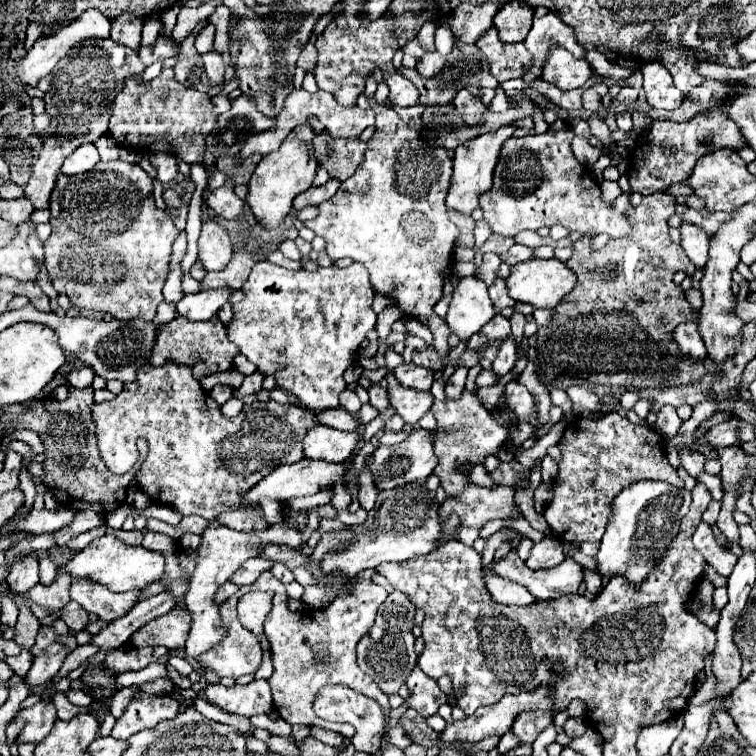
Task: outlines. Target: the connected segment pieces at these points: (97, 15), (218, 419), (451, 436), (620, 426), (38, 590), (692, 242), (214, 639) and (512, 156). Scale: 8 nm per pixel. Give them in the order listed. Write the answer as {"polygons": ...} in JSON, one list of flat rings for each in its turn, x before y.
{"polygons":[[[87,9,87,11,79,17,79,19,71,21,69,25,59,27,57,31,53,31,53,33,49,33,49,35,43,35,41,39,37,39,37,41,33,43,31,51,23,57,23,61,21,61,19,69,17,69,19,81,21,81,23,85,33,85,33,87,35,87,35,83,37,83,43,75,51,73,51,71,53,71,53,67,55,67,55,65,57,65,63,57,73,55,73,53,71,53,73,49,77,49,81,43,91,41,91,39,109,38,110,29,111,23,107,17,99,11,99,9]],[[173,361,159,367,145,363,137,371,137,381,125,383,113,401,95,403,91,417,97,425,97,435,127,433,147,439,149,455,137,471,135,481,139,489,151,497,151,503,173,507,181,515,201,515,205,519,229,511,229,501,237,501,245,489,251,489,269,469,275,469,275,465,301,461,301,437,305,429,315,425,309,409,281,405,277,401,243,405,237,417,225,417,213,397,207,395,201,383,191,375,189,365]],[[463,391,459,399,447,397,445,401,435,401,431,405,431,413,437,419,437,429,433,431,433,451,439,459,433,473,441,479,441,487,445,489,447,497,457,497,471,485,465,467,477,463,483,465,489,455,497,455,509,437,509,427,497,423,491,411,483,407,479,397,469,391]],[[607,413,607,415,597,417,597,419,575,419,575,421,571,421,557,447,561,449,563,459,559,463,559,473,557,473,555,485,553,485,553,489,555,489,553,501,545,509,543,517,547,519,549,527,557,535,557,539,563,539,563,541,569,541,569,543,601,541,601,537,605,533,605,525,611,517,611,505,613,505,615,495,623,487,627,487,635,481,655,479,655,481,671,483,679,489,683,487,683,481,679,479,677,471,667,461,663,437,657,431,653,431,651,427,631,423,627,417,623,417,619,413]],[[55,565,53,583,51,585,37,583,29,591,29,597,31,597,33,603,49,607,53,611,53,615,57,615,59,609,65,607,67,601,69,601,69,585,71,585,71,575,65,571,63,565]],[[683,223,679,227,679,231,681,231,681,237,683,237,681,247,685,249,687,257,695,263,695,267,705,267,705,261,709,259,709,255,707,255,709,235,703,229,689,225,689,223]],[[211,523,201,537,203,537,203,541,199,545,197,569,189,581,189,591,185,595,185,607,193,613,193,629,189,631,185,651,187,651,187,657,195,659,197,663,201,661,203,653,217,647,227,635,227,629,225,629,221,613,219,613,219,605,213,601,213,595,233,575,233,571,237,571,241,567,241,563,245,563,247,559,259,557,267,545,279,545,279,547,287,547,287,549,299,549,303,545,301,533,287,525,273,525,269,529,243,533,243,531,235,531,235,529]],[[565,127,541,135,509,137,503,143,495,165,493,187,481,195,481,209,493,233,513,237,521,229,537,231,541,227,563,225,581,235,605,233,611,239,629,235,629,219,625,213,619,213,613,203,603,201,599,183,591,171,575,159,571,139,573,129]]]}

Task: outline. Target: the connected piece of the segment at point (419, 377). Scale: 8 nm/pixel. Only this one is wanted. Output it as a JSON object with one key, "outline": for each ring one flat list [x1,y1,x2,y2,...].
{"outline":[[403,363,403,365,395,367,393,375,403,387,415,389,415,391,429,391,433,381,435,381,433,371,423,369,419,365,415,365,415,363]]}

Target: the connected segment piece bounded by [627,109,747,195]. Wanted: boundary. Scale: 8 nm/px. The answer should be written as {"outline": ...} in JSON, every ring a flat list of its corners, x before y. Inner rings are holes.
{"outline":[[711,109,693,117,693,121,673,123,673,121,653,121,643,137,637,139,631,163,629,163,629,185,631,191,639,191,641,195,665,191,673,183,681,183,693,171,697,157,723,149,729,145,731,149,741,149,747,145,739,127,723,113,723,109]]}

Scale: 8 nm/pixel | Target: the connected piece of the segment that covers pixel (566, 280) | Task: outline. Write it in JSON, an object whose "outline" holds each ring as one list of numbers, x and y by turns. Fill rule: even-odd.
{"outline":[[529,259,511,267,511,275,507,277,509,295,515,301,529,303,535,309,553,309,577,283,577,275,559,259]]}

